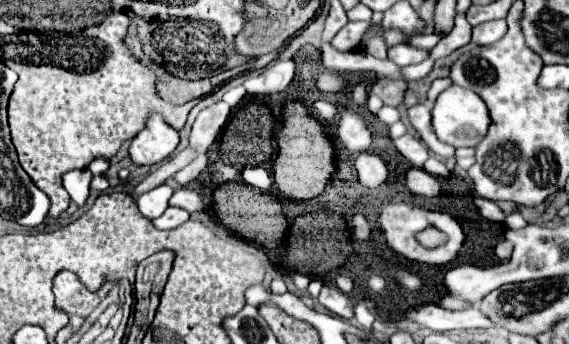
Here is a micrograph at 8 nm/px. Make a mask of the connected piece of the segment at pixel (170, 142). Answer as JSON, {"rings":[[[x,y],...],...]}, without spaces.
{"rings":[[[151,115],[147,127],[137,133],[129,147],[129,159],[135,165],[155,165],[165,161],[177,147],[179,133],[169,127],[161,115]]]}

